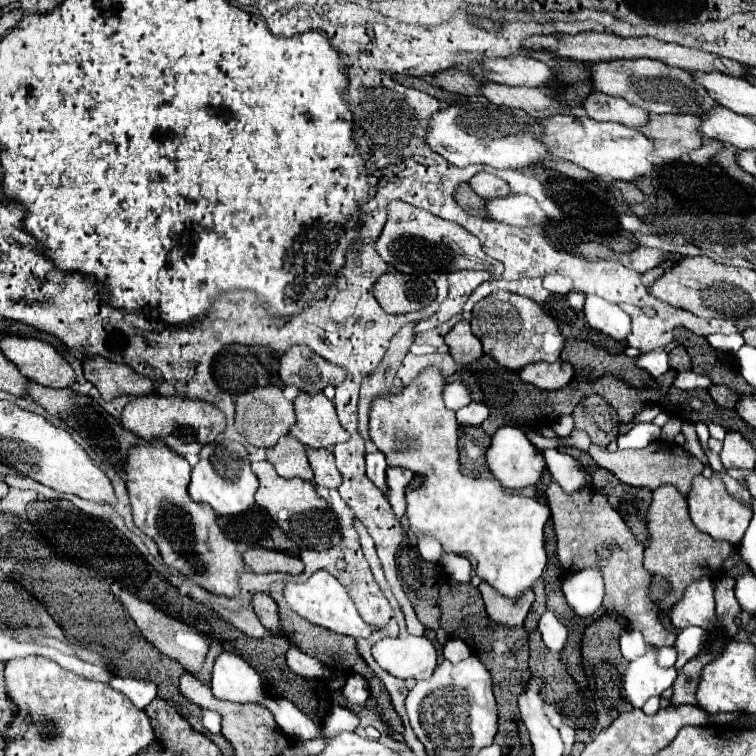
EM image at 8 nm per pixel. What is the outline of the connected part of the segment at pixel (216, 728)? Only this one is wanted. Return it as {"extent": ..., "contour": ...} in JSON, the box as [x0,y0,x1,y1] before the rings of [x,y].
{"extent":[202,711,220,733],"contour":[[[204,711],[204,713],[202,713],[202,721],[204,721],[204,727],[206,727],[210,733],[220,733],[220,715],[218,715],[218,713]]]}

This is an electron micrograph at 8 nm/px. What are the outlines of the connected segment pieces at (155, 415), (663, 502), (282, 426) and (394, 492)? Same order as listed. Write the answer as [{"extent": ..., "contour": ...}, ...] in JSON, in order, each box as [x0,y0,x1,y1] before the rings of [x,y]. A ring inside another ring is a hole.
[{"extent":[122,395,226,455],"contour":[[[144,395],[134,397],[122,411],[122,425],[124,429],[132,431],[142,439],[164,439],[164,443],[180,455],[198,455],[202,445],[212,443],[224,429],[226,417],[220,409],[216,409],[208,401],[200,399],[184,399],[184,397],[162,397],[162,395]]]},{"extent":[644,485,738,611],"contour":[[[662,485],[654,489],[654,501],[648,509],[648,533],[650,547],[644,549],[644,567],[652,575],[666,577],[672,585],[672,593],[656,601],[660,611],[672,607],[692,581],[698,581],[700,577],[720,577],[724,573],[724,561],[738,549],[730,547],[726,541],[716,541],[710,535],[698,531],[688,515],[688,499],[674,485]]]},{"extent":[236,385,294,447],"contour":[[[266,385],[266,387],[254,387],[246,393],[240,393],[236,397],[236,427],[246,437],[246,441],[254,447],[274,447],[276,441],[290,431],[294,425],[294,405],[288,401],[280,387]]]},{"extent":[386,467,414,520],"contour":[[[388,467],[386,469],[386,483],[388,483],[388,501],[396,518],[400,520],[406,512],[406,487],[414,479],[414,473],[410,469],[400,467]]]}]

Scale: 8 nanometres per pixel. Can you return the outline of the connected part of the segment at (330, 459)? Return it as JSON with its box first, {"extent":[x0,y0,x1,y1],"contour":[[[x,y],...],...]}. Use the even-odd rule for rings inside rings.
{"extent":[306,447,342,489],"contour":[[[306,447],[308,461],[314,471],[314,483],[328,489],[338,489],[342,483],[342,475],[334,465],[334,455],[328,449],[312,449]]]}

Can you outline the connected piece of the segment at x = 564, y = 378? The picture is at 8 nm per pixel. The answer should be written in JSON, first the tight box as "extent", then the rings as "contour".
{"extent":[520,361,574,391],"contour":[[[556,361],[556,363],[530,363],[520,371],[522,381],[532,383],[540,389],[552,391],[552,389],[560,389],[564,385],[570,383],[574,375],[574,367],[568,361]]]}

